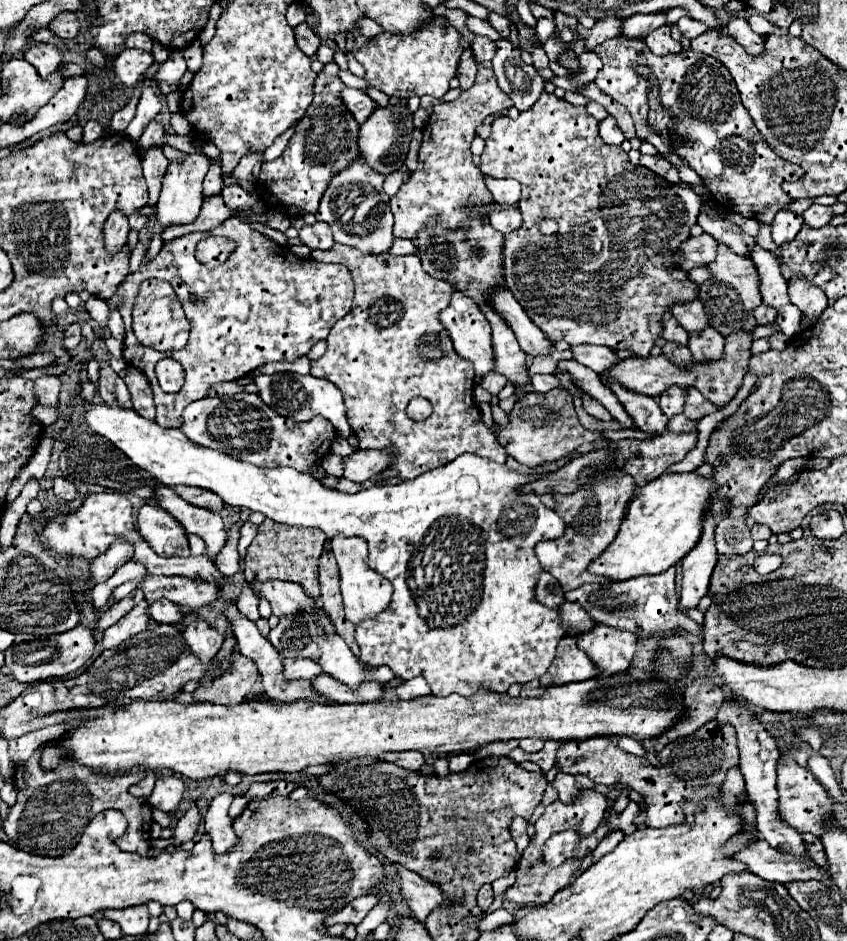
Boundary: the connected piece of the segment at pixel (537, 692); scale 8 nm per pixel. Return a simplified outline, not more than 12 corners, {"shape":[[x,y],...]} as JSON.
{"shape":[[538,680],[522,684],[520,696],[542,696],[542,688]]}

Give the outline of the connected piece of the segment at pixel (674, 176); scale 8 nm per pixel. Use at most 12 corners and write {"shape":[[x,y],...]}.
{"shape":[[640,156],[640,166],[672,184],[680,182],[676,166],[664,156]]}

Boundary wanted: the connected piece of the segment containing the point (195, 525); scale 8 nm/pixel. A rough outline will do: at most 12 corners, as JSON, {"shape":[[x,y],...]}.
{"shape":[[168,486],[156,504],[206,544],[214,562],[226,542],[222,518],[184,502]]}

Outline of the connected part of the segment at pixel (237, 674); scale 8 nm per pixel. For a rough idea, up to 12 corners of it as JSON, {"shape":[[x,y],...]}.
{"shape":[[232,652],[232,666],[199,684],[194,702],[232,706],[252,692],[256,664]]}

